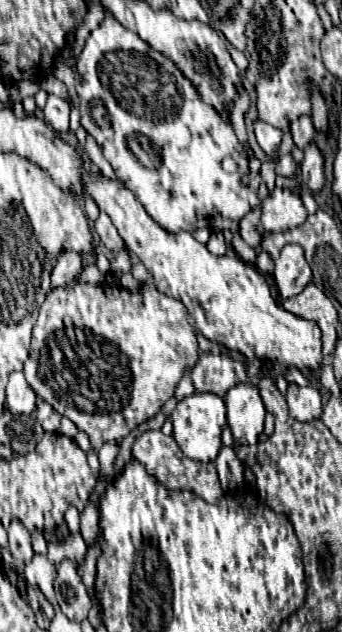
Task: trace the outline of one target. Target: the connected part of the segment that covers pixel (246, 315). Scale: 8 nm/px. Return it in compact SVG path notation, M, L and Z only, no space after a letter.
M87 171L83 175L83 189L101 211L105 211L127 249L131 249L141 263L151 271L155 287L175 299L181 299L189 309L195 329L207 339L243 353L247 359L277 359L285 367L303 365L317 371L321 367L321 331L313 321L295 317L279 307L263 275L241 259L227 255L217 257L207 247L193 239L191 233L171 235L141 207L141 201L119 179L109 179L103 173Z

